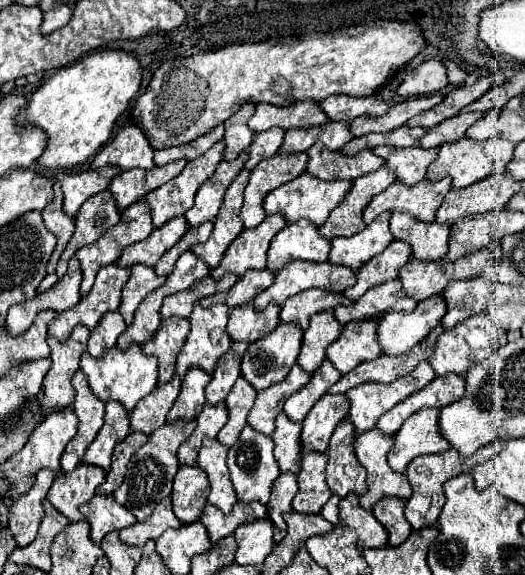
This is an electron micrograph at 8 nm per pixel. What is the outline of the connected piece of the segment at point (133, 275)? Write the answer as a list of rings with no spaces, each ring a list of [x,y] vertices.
[[[136,264],[136,266],[130,268],[130,278],[124,284],[122,304],[118,308],[118,312],[124,316],[126,326],[132,324],[134,312],[140,306],[140,302],[150,292],[154,292],[156,288],[160,288],[164,284],[164,280],[166,280],[164,276],[156,276],[154,274],[154,268],[148,268],[148,266],[142,266],[142,264]]]

